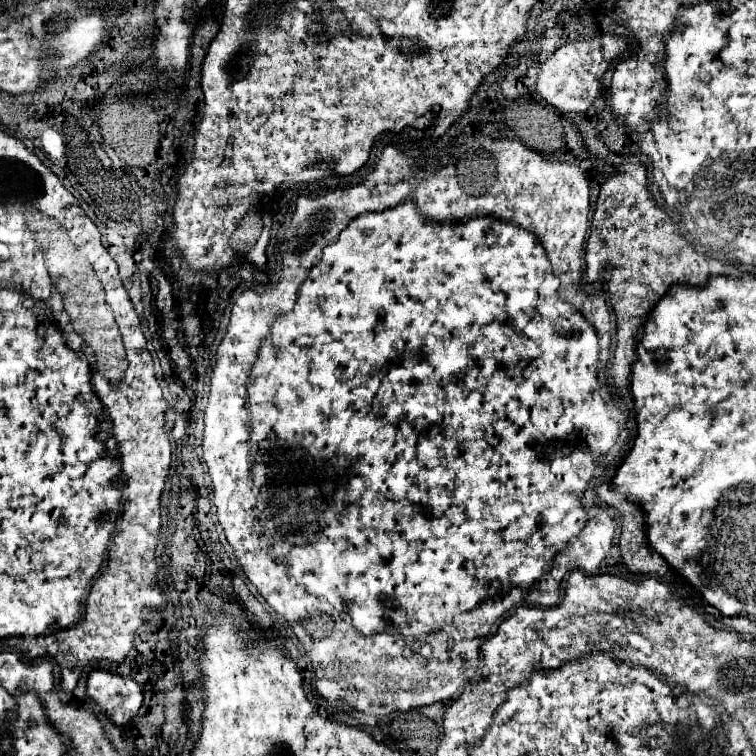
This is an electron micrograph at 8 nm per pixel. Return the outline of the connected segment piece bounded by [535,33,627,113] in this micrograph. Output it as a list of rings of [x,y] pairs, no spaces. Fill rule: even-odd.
[[[597,35],[589,41],[573,41],[573,43],[565,43],[563,47],[559,47],[543,65],[541,71],[537,75],[537,83],[535,89],[537,93],[555,109],[569,113],[569,111],[577,111],[583,113],[587,111],[595,97],[599,95],[599,81],[603,79],[609,63],[619,57],[623,51],[627,51],[627,43],[623,37],[617,35]]]

